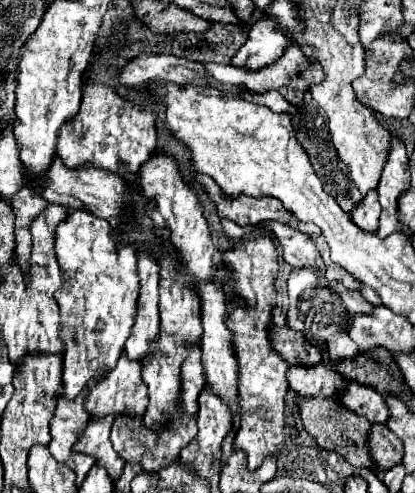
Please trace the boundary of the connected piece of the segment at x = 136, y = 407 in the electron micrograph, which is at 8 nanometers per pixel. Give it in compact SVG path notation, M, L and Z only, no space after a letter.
M122 352L118 364L114 370L106 372L92 388L90 388L90 396L84 402L86 412L90 414L90 418L102 418L102 414L112 414L116 416L130 416L130 418L138 418L140 422L144 420L144 412L148 408L148 390L146 384L140 376L142 364L128 360L126 354Z

